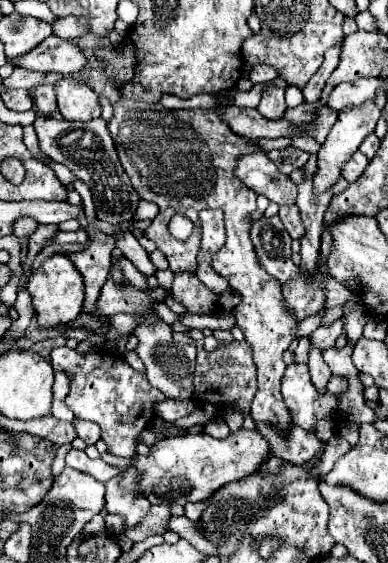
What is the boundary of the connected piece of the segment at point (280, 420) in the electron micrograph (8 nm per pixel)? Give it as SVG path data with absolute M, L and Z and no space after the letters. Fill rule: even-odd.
M120 97L114 105L114 117L108 123L108 129L116 143L118 157L132 179L132 187L140 199L154 201L160 207L158 217L146 229L148 239L168 235L168 223L176 213L184 217L198 217L202 209L224 211L226 243L216 253L216 273L228 279L230 287L242 297L234 315L236 325L242 329L254 351L258 381L250 413L254 421L268 421L280 429L288 429L292 419L280 395L280 379L286 369L282 355L294 339L298 321L284 309L282 285L272 275L264 273L264 267L256 261L250 241L250 213L256 209L256 193L234 177L238 157L260 151L260 147L254 141L236 137L236 133L228 129L228 123L220 117L222 109L224 105L216 105L212 109L166 111L156 105Z

